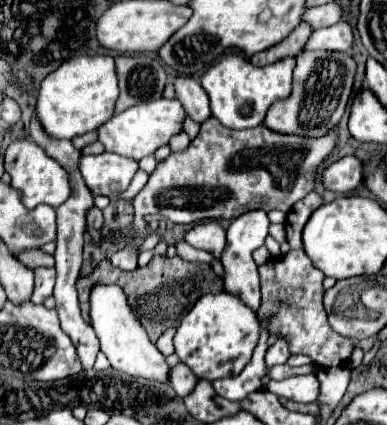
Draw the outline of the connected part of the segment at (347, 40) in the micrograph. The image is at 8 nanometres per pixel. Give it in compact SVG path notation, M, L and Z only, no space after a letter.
M338 21L332 27L318 29L306 41L304 51L348 51L352 47L352 29L348 21Z

